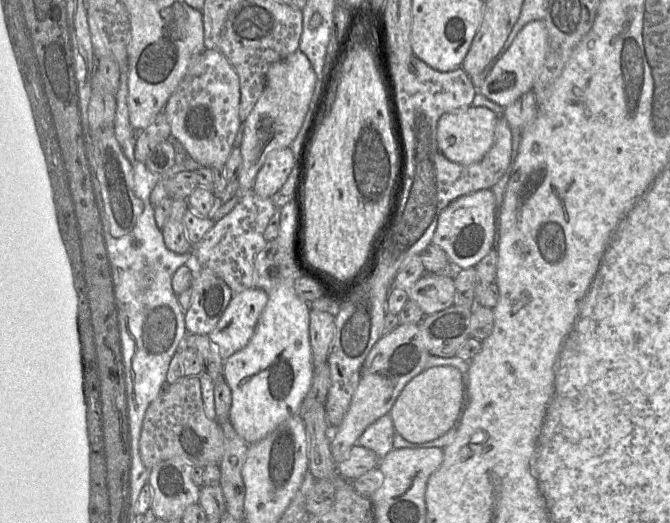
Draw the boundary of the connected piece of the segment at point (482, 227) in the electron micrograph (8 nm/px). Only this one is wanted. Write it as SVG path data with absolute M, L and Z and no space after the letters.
M481 189L449 203L438 216L432 243L445 251L457 269L475 267L492 248L496 249L496 204L492 190Z

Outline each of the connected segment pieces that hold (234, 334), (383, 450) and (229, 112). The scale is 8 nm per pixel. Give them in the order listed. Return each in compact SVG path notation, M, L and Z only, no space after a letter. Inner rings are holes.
M256 287L234 293L218 324L208 335L223 359L249 343L268 299L269 293Z
M385 414L365 429L357 443L373 451L381 460L393 449L394 433L392 419Z
M205 49L168 99L163 111L171 127L171 136L181 142L189 157L201 167L211 169L224 167L241 125L240 98L239 76L230 61L217 49Z

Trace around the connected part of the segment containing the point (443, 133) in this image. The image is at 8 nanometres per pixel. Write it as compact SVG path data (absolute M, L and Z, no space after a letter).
M469 105L440 116L436 126L436 142L439 151L450 161L469 165L482 159L494 141L497 117L493 111L482 106Z

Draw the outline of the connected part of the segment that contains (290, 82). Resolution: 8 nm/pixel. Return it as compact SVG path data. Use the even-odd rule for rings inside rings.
M300 50L293 52L285 59L270 66L266 75L264 90L244 122L243 138L240 147L242 156L242 168L239 176L240 198L245 193L250 193L254 190L256 176L267 155L273 150L291 147L309 110L315 84L316 77L313 67L308 57Z

